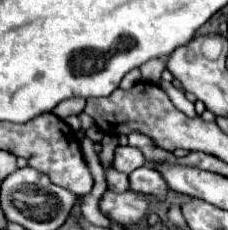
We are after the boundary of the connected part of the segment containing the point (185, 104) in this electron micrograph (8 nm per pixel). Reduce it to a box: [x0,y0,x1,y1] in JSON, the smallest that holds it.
[158,81,196,117]

